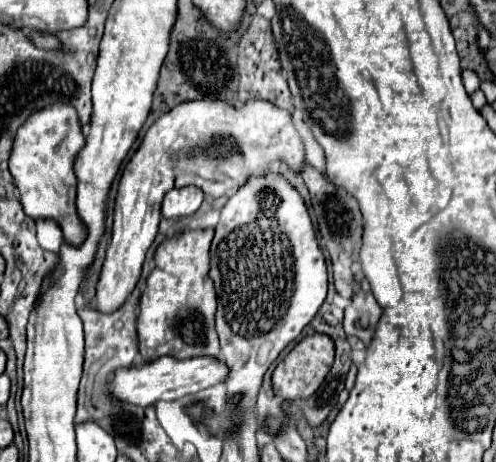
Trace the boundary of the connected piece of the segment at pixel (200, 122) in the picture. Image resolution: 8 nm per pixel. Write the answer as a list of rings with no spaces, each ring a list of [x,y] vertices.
[[[219,99],[191,101],[159,117],[143,137],[131,163],[123,169],[115,199],[113,237],[97,283],[95,309],[113,313],[135,289],[145,253],[159,229],[161,199],[169,189],[197,185],[203,193],[221,197],[227,195],[229,189],[241,187],[249,175],[265,175],[269,167],[279,161],[287,161],[291,169],[301,171],[305,165],[305,145],[293,127],[291,115],[269,101],[247,101],[241,109]]]

